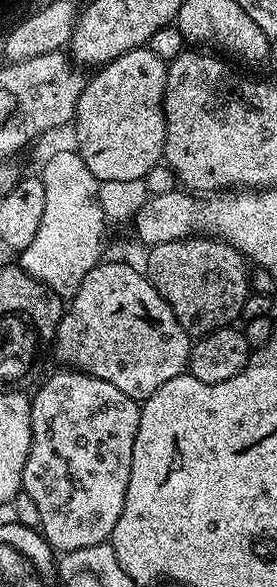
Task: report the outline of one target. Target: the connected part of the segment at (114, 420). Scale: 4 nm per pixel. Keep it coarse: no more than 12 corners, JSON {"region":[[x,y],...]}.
{"region":[[61,370],[31,396],[21,491],[58,553],[123,514],[141,404]]}

